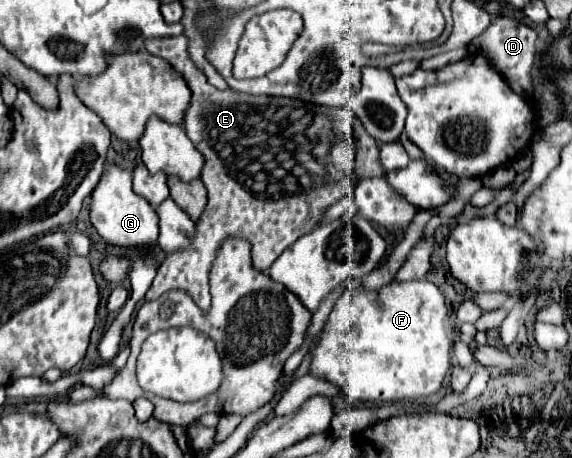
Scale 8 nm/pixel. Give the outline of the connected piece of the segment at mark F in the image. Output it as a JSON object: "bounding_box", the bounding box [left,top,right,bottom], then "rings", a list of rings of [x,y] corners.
{"bounding_box":[308,279,452,403],"rings":[[[392,279],[378,291],[362,287],[344,289],[328,315],[320,339],[314,345],[308,373],[336,385],[350,403],[358,401],[404,403],[430,397],[438,393],[450,369],[452,339],[446,321],[448,321],[448,309],[444,305],[444,295],[434,283],[428,283],[428,279],[416,279],[416,281]]]}

